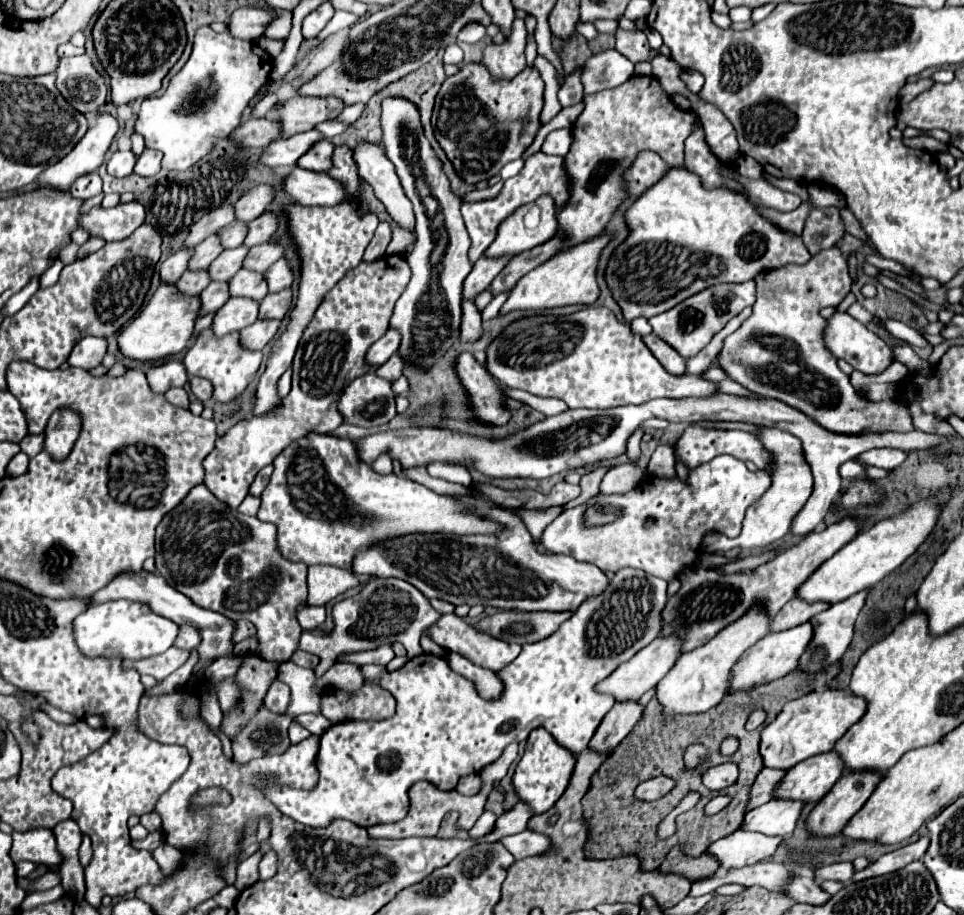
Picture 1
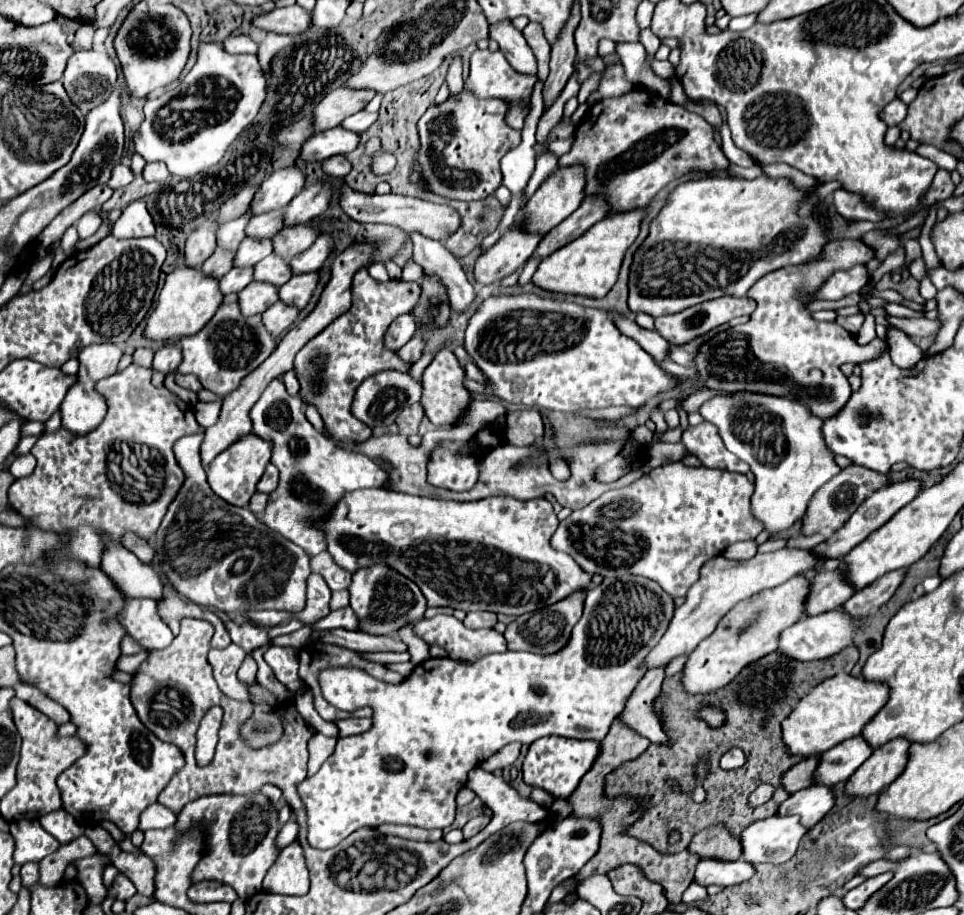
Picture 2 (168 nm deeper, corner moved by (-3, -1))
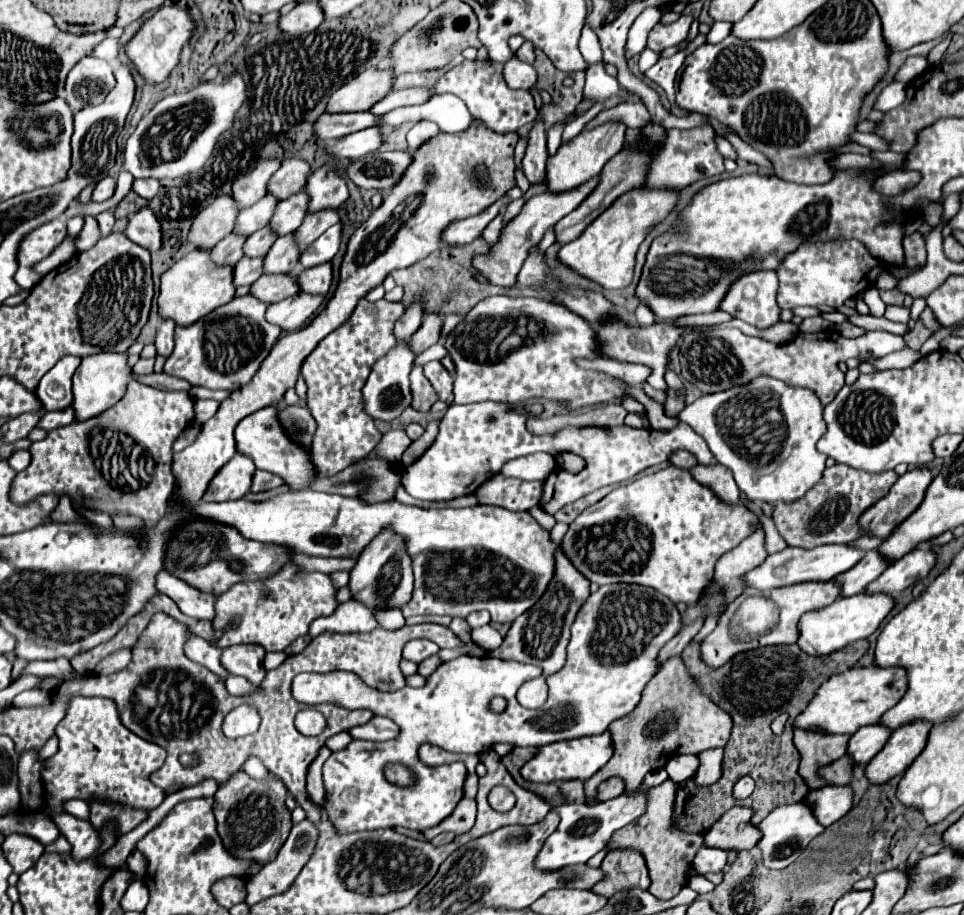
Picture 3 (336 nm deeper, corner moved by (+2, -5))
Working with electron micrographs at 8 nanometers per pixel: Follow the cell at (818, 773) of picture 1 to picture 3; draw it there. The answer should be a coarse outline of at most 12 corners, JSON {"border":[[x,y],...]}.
{"border":[[860,727],[848,743],[856,763],[868,763],[886,745],[892,729]]}

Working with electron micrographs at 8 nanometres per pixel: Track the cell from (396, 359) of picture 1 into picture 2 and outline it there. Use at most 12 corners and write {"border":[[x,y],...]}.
{"border":[[415,335],[397,355],[415,363],[423,353],[423,339]]}

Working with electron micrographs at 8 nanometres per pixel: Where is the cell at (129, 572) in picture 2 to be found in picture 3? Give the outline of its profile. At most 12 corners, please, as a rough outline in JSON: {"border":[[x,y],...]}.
{"border":[[68,495],[60,497],[52,521],[78,521]]}

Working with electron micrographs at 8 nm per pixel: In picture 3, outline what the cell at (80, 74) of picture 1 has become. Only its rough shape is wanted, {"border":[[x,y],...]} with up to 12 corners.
{"border":[[84,57],[68,73],[72,111],[98,105],[114,89],[104,59]]}

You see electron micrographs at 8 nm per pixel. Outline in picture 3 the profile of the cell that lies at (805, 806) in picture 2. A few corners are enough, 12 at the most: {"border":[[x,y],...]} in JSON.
{"border":[[850,785],[810,791],[804,801],[828,827],[854,807]]}

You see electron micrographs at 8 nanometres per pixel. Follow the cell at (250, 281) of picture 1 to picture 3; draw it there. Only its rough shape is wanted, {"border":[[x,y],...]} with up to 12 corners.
{"border":[[294,233],[278,237],[264,273],[296,273],[302,251]]}

